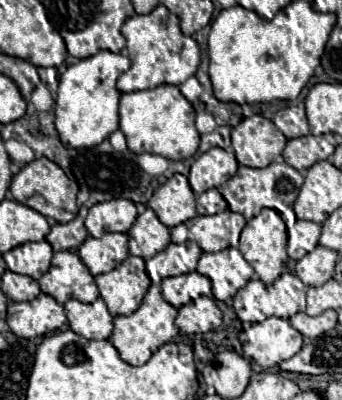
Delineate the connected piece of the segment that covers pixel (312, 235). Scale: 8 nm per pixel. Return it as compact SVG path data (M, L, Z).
M296 219L296 225L288 229L288 257L298 261L306 253L310 253L318 245L320 231L322 231L320 223Z

